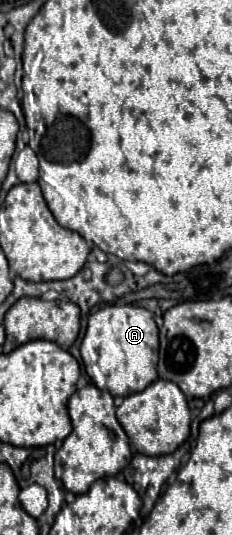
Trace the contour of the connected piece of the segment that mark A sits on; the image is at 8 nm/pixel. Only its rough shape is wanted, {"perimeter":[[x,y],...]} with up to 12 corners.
{"perimeter":[[136,305],[88,319],[80,353],[98,389],[140,393],[158,377],[158,327]]}

